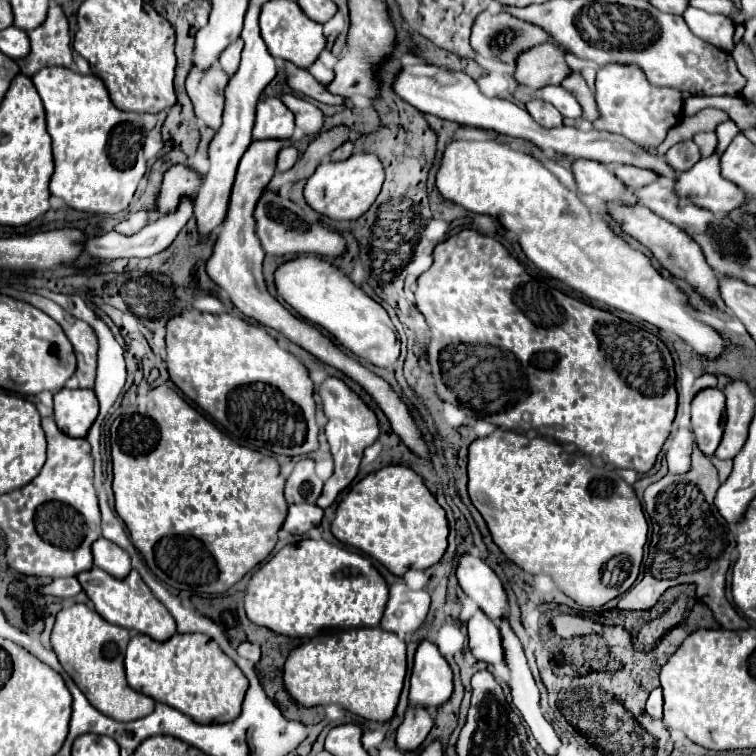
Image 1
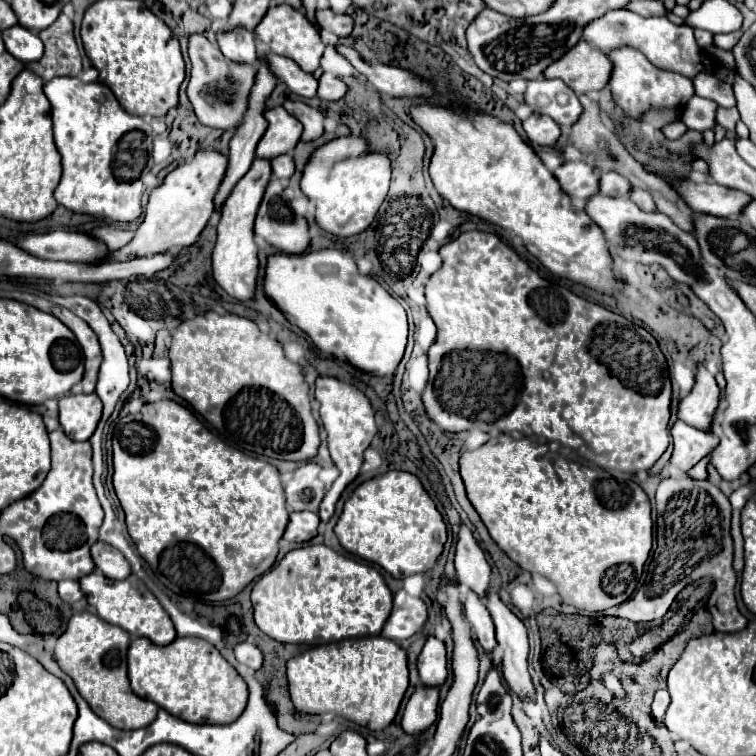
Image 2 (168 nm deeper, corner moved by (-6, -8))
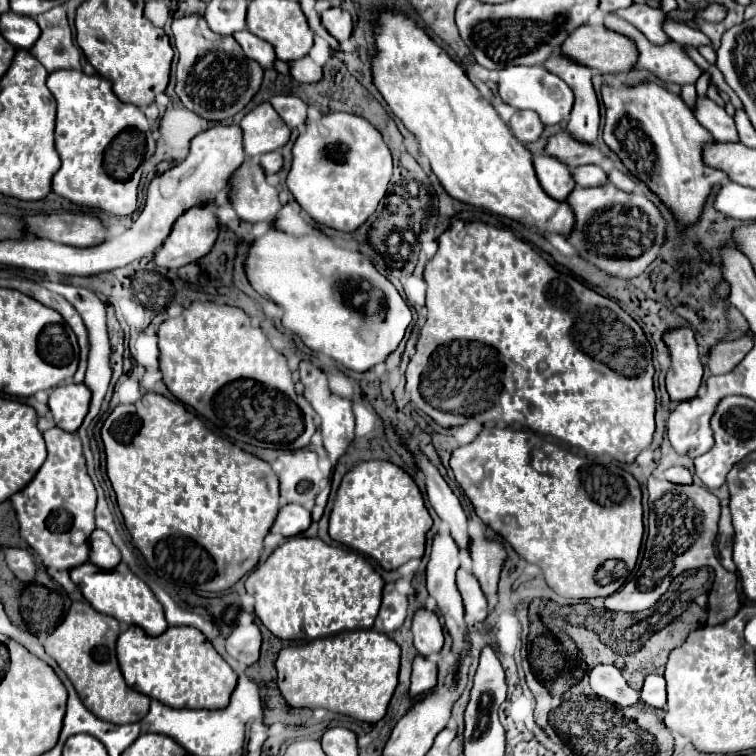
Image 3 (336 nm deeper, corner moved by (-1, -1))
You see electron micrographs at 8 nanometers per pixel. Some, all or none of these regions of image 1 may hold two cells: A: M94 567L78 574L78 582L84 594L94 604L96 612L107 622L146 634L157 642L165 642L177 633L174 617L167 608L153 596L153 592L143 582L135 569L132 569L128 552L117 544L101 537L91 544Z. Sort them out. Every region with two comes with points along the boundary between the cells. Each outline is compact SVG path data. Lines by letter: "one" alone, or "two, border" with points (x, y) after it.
A: two, border (94, 567), (102, 568), (118, 578), (123, 577), (132, 570)

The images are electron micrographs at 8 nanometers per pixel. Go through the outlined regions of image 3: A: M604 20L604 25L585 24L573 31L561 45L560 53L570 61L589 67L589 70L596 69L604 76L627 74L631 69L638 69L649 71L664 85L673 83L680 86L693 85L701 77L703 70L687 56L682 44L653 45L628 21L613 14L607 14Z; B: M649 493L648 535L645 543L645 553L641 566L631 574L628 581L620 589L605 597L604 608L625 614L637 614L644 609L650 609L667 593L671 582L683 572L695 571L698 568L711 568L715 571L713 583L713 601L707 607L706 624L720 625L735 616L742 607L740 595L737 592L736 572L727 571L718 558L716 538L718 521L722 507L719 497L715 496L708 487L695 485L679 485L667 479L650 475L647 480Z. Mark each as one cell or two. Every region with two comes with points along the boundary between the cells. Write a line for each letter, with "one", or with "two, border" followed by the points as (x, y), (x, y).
A: two, border (603, 25), (625, 36), (634, 45), (637, 55), (632, 68)
B: one

